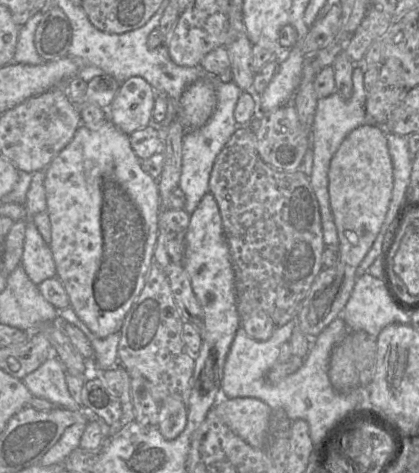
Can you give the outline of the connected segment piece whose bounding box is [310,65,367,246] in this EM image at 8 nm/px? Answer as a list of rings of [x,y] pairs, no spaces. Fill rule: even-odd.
[[[355,65],[352,74],[353,94],[349,100],[344,100],[335,91],[328,97],[318,99],[317,102],[317,108],[311,130],[311,147],[314,157],[310,184],[319,203],[323,241],[326,246],[339,246],[337,229],[329,202],[328,172],[330,162],[345,137],[352,130],[366,123],[365,102],[367,92],[364,87],[364,71],[365,68],[362,65]]]

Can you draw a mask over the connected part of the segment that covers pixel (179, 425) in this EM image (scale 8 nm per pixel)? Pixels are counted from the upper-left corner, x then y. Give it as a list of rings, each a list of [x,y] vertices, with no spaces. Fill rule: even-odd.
[[[167,397],[159,404],[158,430],[166,440],[176,439],[187,425],[188,408],[178,399]]]

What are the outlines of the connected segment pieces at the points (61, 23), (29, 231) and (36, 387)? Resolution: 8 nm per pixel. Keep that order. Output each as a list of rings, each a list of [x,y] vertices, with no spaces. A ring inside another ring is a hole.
[[[56,4],[43,14],[34,37],[37,53],[44,61],[68,55],[72,42],[72,27],[68,17]]]
[[[31,218],[26,220],[24,250],[20,264],[35,285],[56,277],[50,245],[43,240]]]
[[[52,355],[22,381],[34,397],[43,398],[71,411],[82,411],[81,405],[69,393],[65,374],[66,369],[62,362]]]

